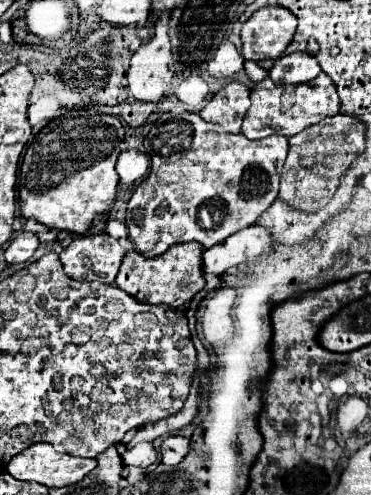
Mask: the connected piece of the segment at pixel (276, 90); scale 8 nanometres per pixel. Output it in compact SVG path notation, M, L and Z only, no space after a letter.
M323 72L305 84L273 84L269 78L253 86L251 90L251 106L243 118L243 134L249 140L261 140L271 134L295 136L305 128L319 124L327 116L335 116L339 112L339 96L333 80Z

